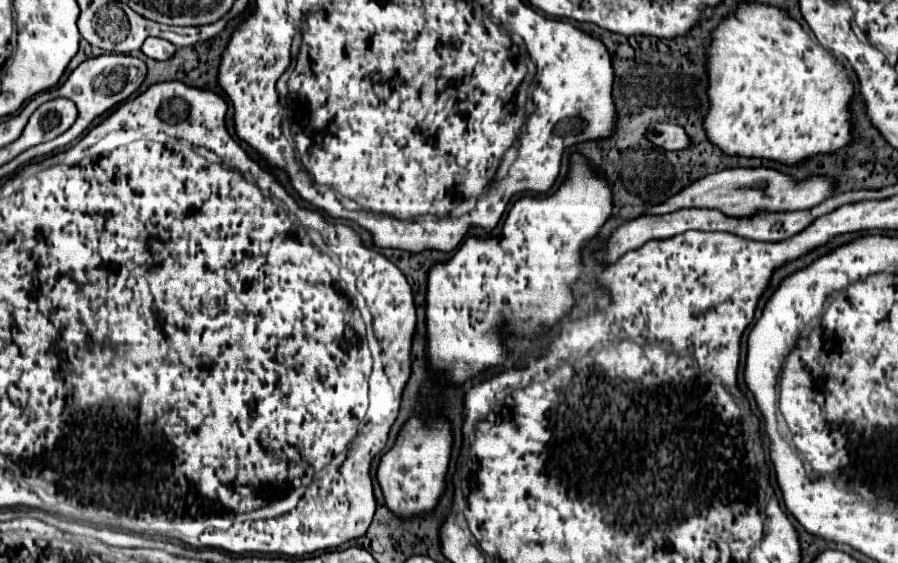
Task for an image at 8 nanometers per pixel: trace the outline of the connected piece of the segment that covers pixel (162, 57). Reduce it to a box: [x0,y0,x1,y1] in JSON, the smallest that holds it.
[141,37,177,61]

